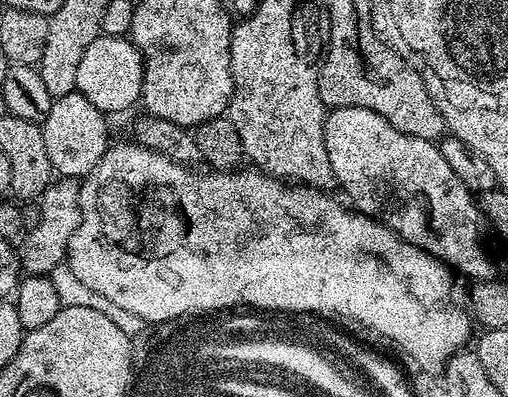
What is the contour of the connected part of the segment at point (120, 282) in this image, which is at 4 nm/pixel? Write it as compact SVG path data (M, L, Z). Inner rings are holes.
M134 141L122 143L119 147L111 146L98 166L94 168L92 180L94 179L95 189L102 191L104 198L110 199L110 215L114 219L101 219L96 212L90 210L85 212L76 233L72 233L70 244L66 250L70 271L76 273L76 277L80 281L84 281L84 285L88 285L88 289L100 293L100 297L108 297L108 301L113 301L115 305L128 309L128 313L136 313L136 317L140 317L148 325L168 323L171 319L181 316L182 312L202 310L204 307L215 307L218 313L222 313L227 310L226 307L234 307L237 303L251 303L249 305L251 308L267 311L294 311L294 299L292 299L294 291L290 291L290 289L298 289L300 295L330 289L332 291L332 317L351 319L352 322L359 323L360 326L367 327L368 330L375 331L376 334L383 335L386 339L391 339L418 366L419 372L445 372L446 362L469 344L466 342L470 339L472 319L463 308L462 312L450 300L450 294L454 291L454 283L450 280L452 271L441 259L429 255L408 241L404 241L395 231L388 229L383 223L371 219L369 215L363 215L361 211L351 209L341 198L339 198L340 200L333 199L332 196L326 195L330 193L317 187L291 185L283 180L273 179L265 171L257 169L249 169L250 171L244 171L245 169L232 171L194 170L198 169L185 163L177 163L168 156L161 155L152 148L143 147ZM278 283L300 283L300 285L298 287L278 287Z

